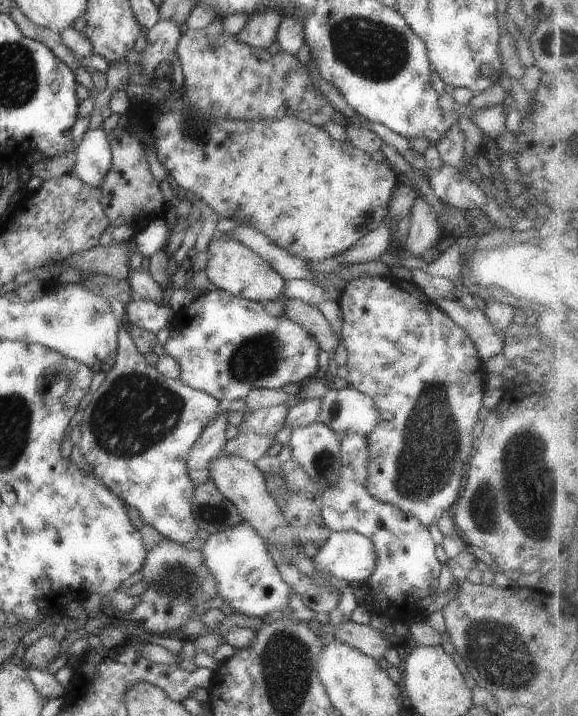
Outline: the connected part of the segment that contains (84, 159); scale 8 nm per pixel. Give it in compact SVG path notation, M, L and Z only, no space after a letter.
M102 126L88 128L75 147L76 162L73 172L88 186L101 188L102 180L110 170L112 152L108 135Z

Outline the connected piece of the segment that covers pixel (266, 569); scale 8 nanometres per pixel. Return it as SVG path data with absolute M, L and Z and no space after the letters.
M240 523L217 533L210 533L202 546L206 568L216 578L218 596L233 610L246 616L264 618L270 612L286 609L290 604L292 588L282 580L282 575L273 561L268 546L256 530Z

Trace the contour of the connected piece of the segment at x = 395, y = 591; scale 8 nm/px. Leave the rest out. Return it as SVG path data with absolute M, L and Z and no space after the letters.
M345 434L340 442L338 482L326 486L316 502L324 524L331 531L354 531L372 540L378 562L372 576L364 583L372 597L372 605L368 610L372 614L381 615L387 624L393 623L405 629L411 623L420 623L424 617L418 602L436 594L443 567L436 557L436 540L418 518L398 510L392 504L376 500L368 492L366 484L370 458L366 436Z

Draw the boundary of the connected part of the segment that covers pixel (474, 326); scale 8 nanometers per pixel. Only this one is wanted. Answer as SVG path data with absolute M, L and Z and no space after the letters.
M436 298L431 300L436 306L450 317L468 334L468 338L474 342L478 358L485 363L487 360L500 354L504 348L504 334L496 330L488 316L482 312L482 306L476 310L468 310L456 298Z

